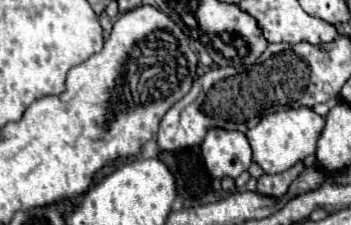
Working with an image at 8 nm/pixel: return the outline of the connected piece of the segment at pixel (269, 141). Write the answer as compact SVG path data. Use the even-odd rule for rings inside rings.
M310 108L282 110L270 116L264 116L254 128L246 132L246 138L252 146L252 160L266 172L278 174L292 168L296 162L312 156L316 152L316 142L324 130L324 120Z

